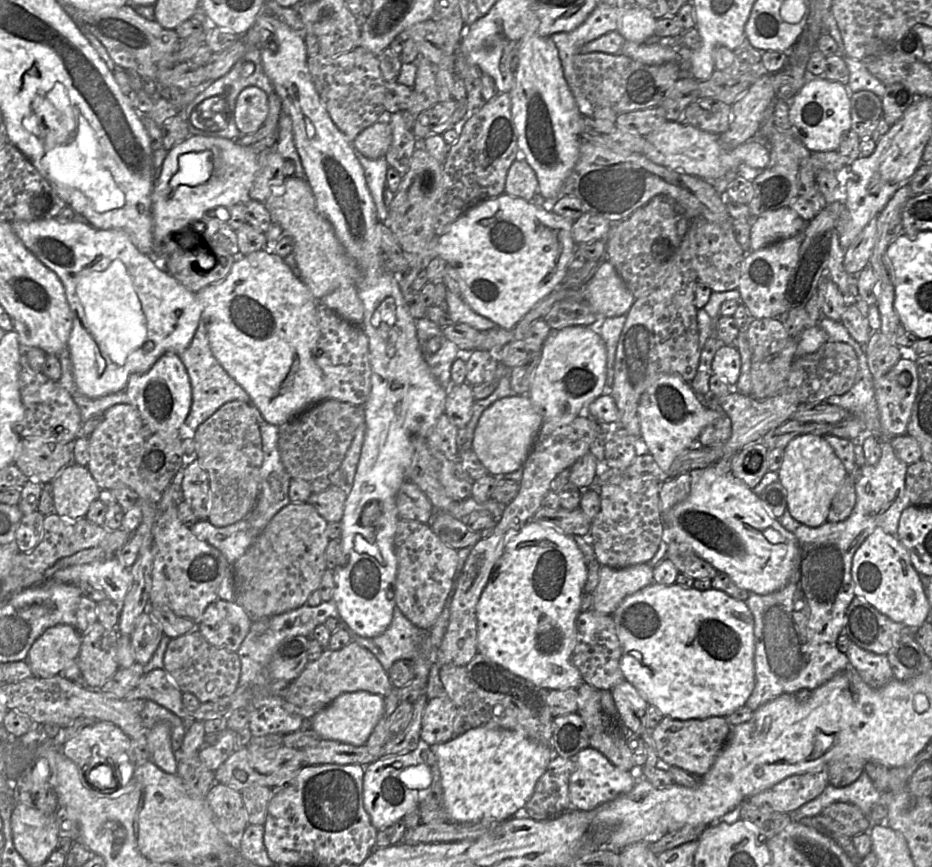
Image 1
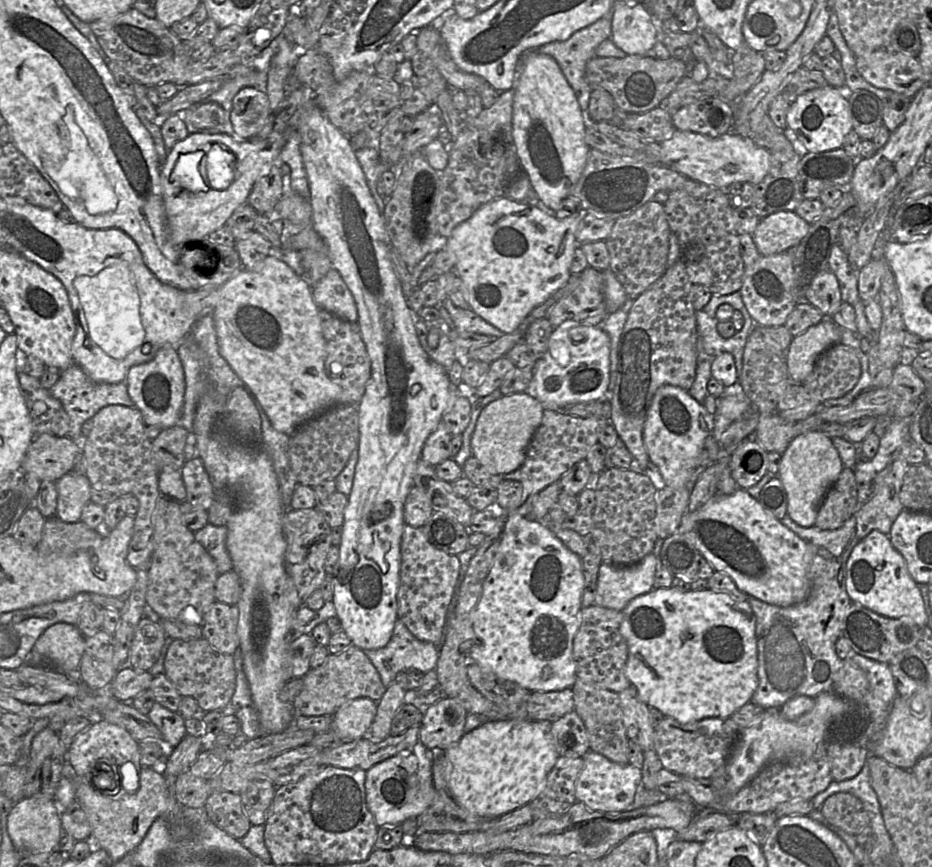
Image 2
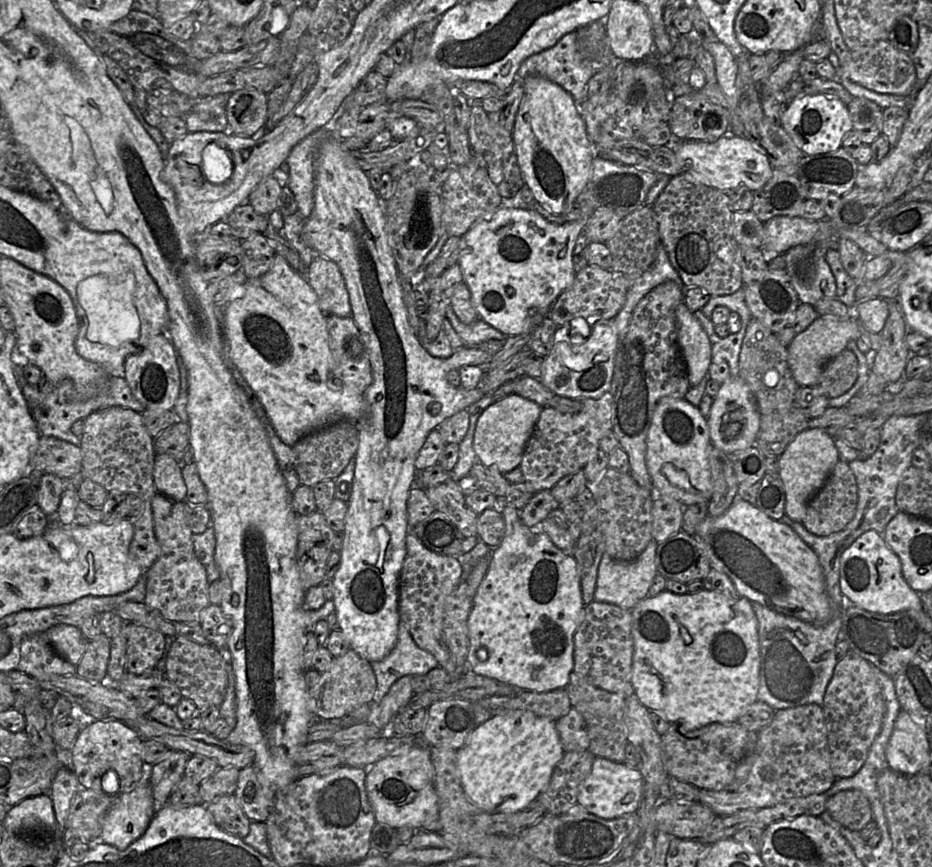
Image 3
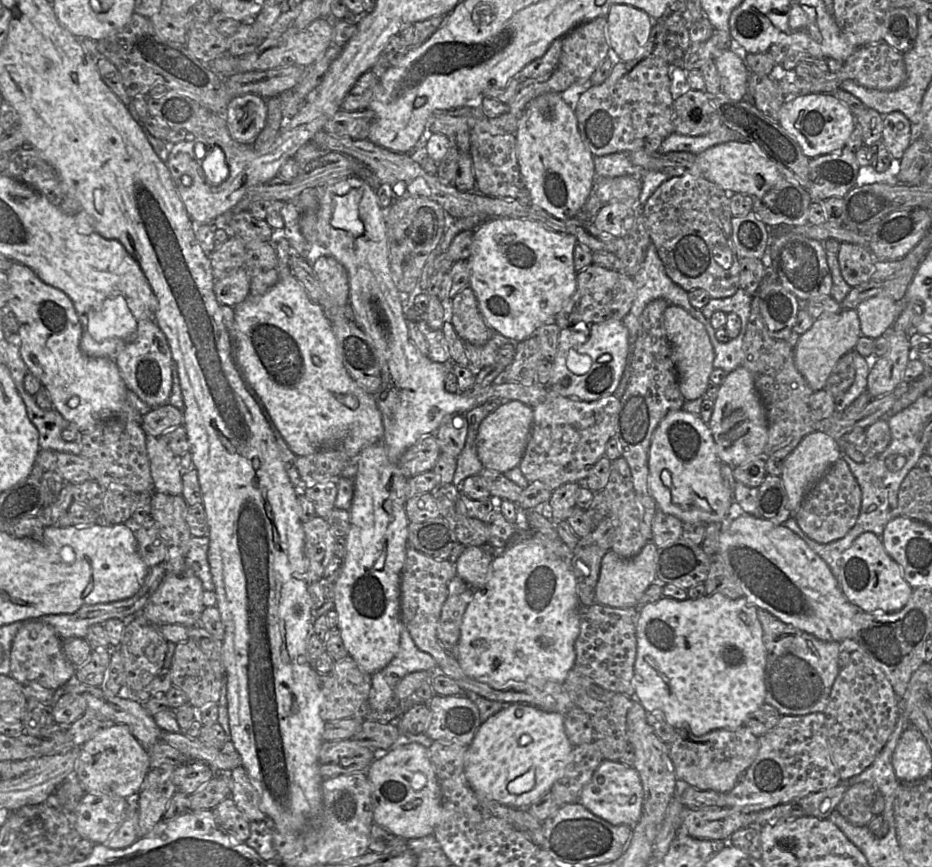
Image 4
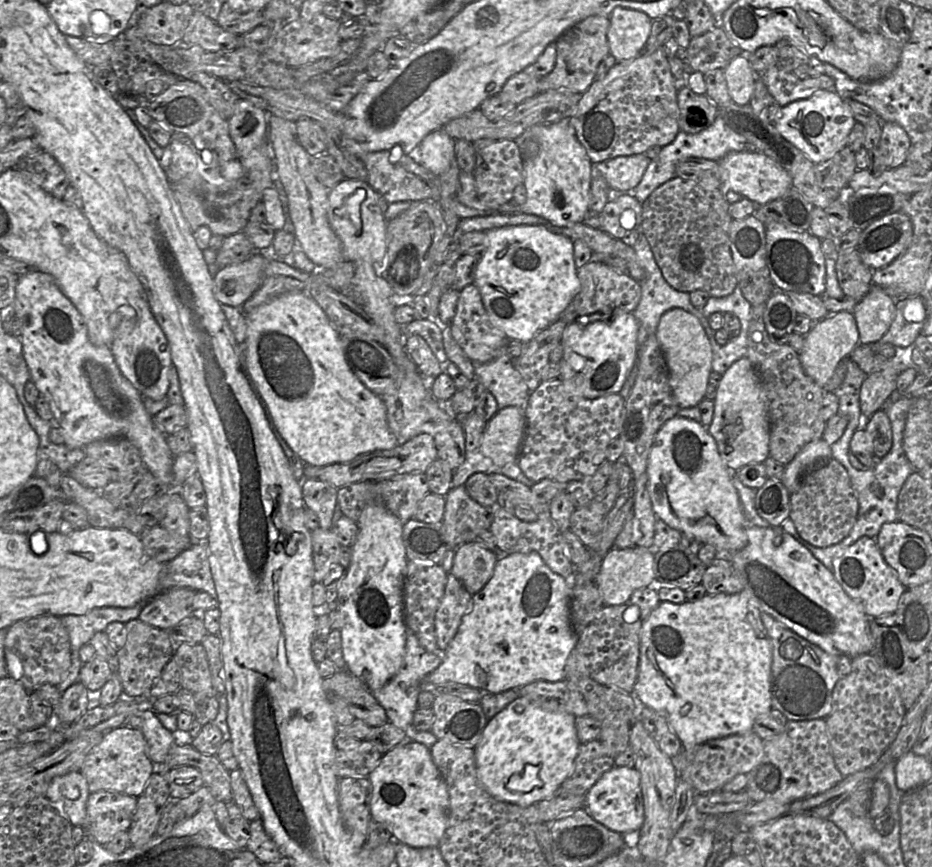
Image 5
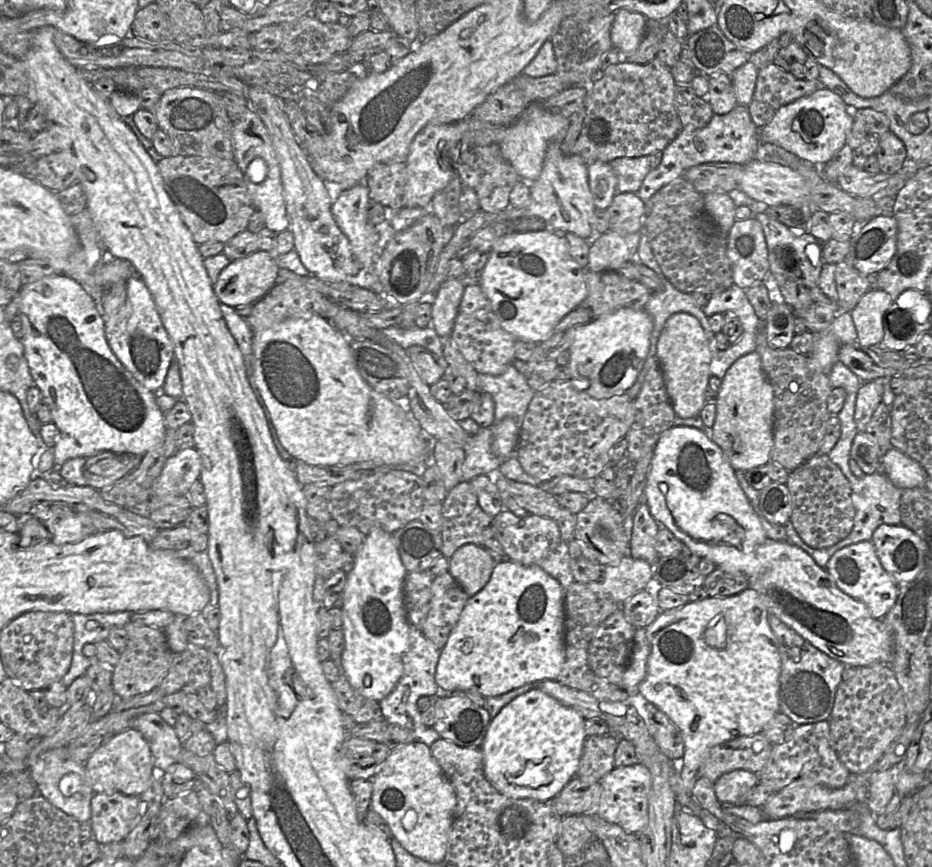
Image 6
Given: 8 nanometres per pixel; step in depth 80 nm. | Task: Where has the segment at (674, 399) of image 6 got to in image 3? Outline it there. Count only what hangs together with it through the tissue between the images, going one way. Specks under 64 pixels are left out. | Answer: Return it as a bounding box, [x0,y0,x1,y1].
[677,303,712,387]

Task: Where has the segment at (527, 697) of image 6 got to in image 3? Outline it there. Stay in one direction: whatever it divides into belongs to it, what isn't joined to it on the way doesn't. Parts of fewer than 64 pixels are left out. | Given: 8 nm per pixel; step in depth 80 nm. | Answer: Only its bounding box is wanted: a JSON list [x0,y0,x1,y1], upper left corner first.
[457,709,565,813]

